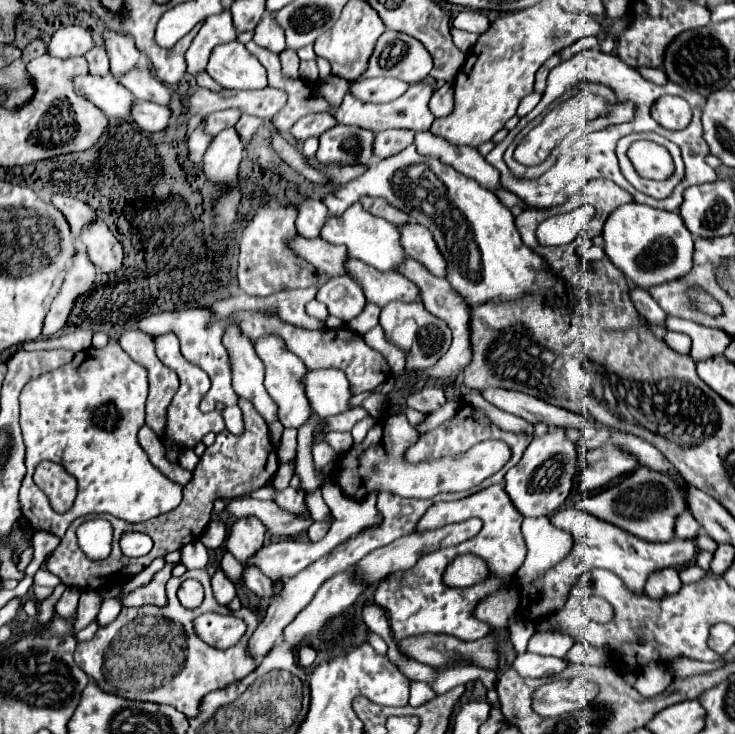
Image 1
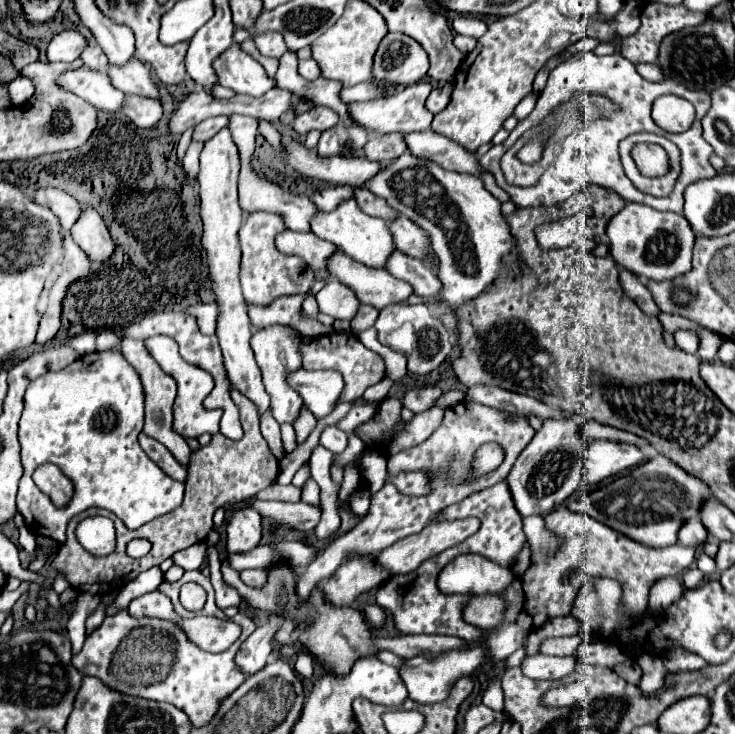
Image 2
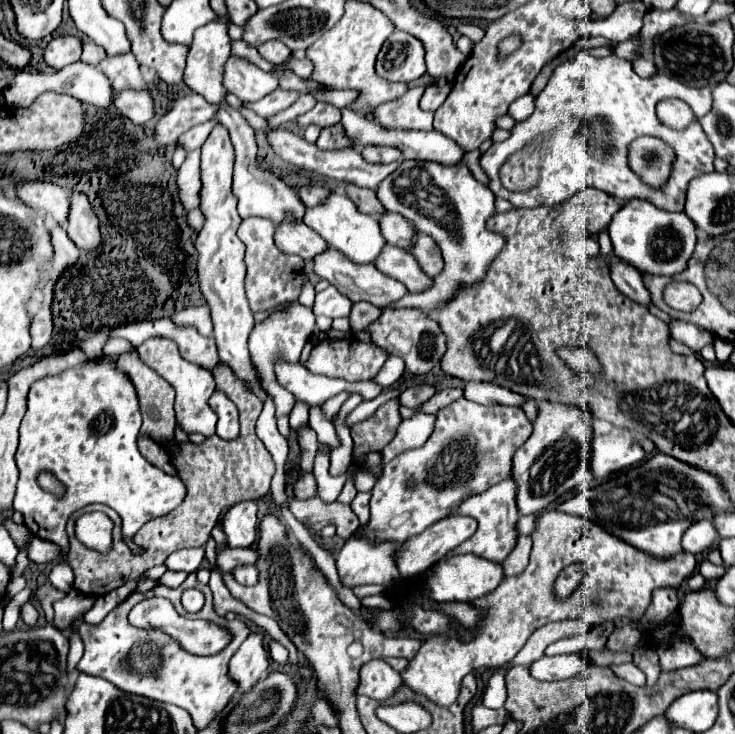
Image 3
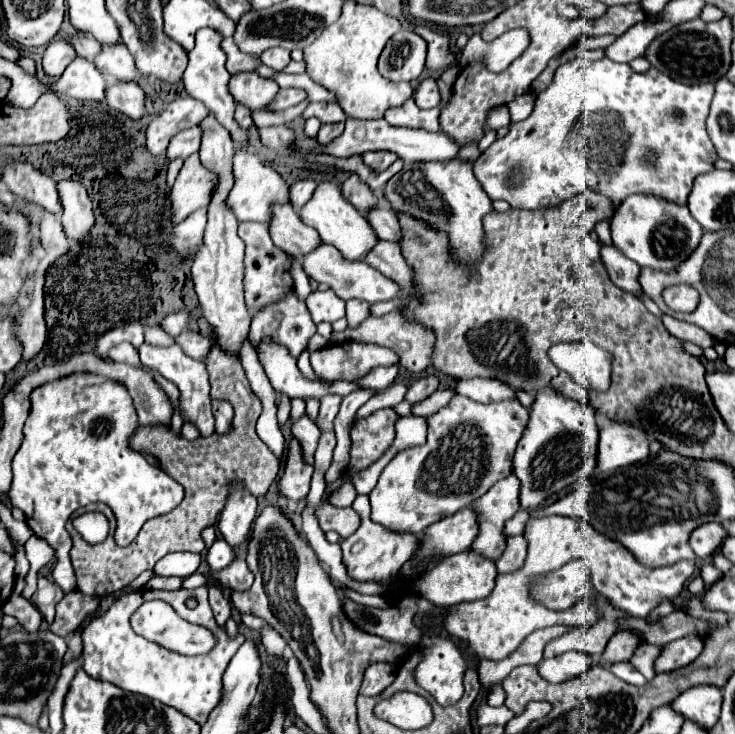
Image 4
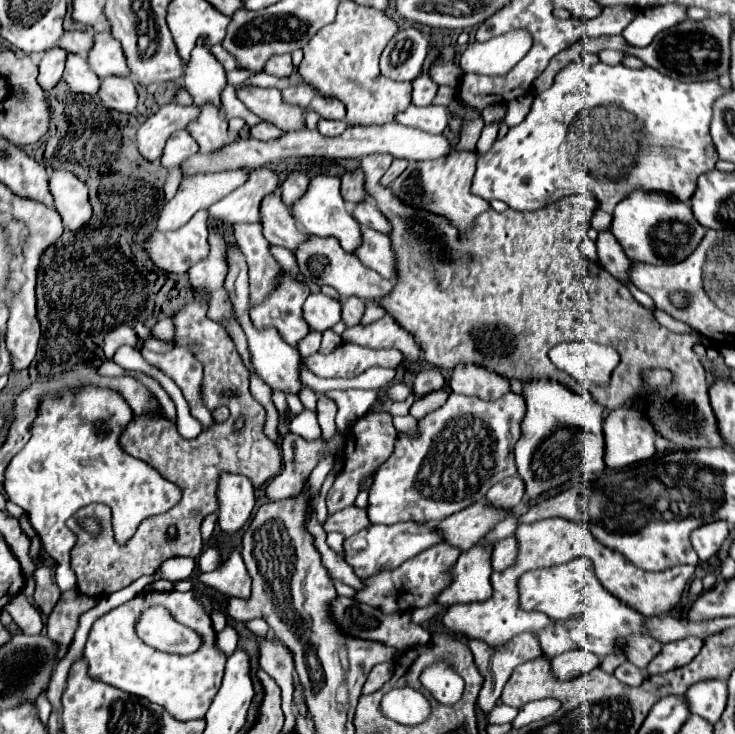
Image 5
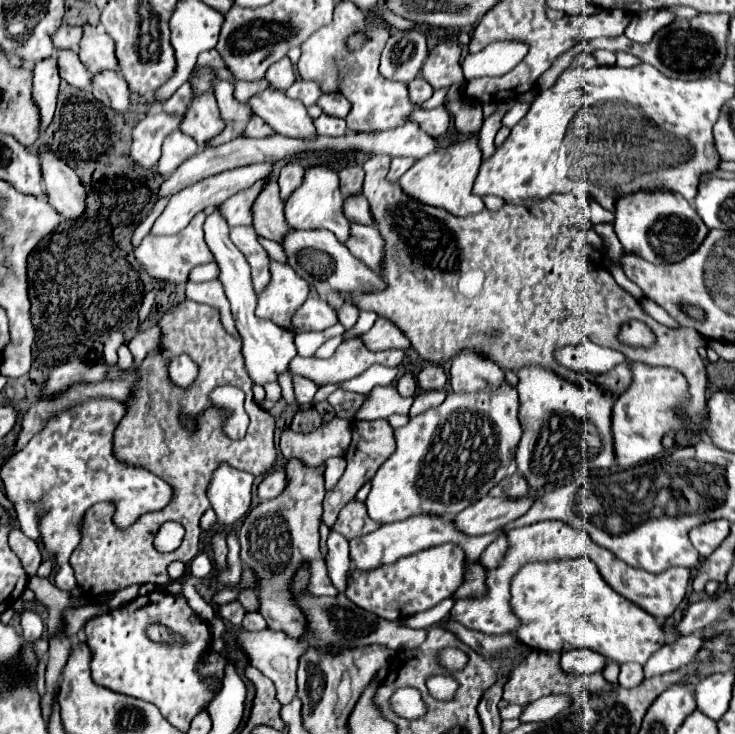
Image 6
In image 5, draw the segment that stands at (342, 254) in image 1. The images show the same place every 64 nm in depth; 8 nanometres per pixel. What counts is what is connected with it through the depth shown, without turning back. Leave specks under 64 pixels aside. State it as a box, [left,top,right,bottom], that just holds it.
[262,192,308,250]

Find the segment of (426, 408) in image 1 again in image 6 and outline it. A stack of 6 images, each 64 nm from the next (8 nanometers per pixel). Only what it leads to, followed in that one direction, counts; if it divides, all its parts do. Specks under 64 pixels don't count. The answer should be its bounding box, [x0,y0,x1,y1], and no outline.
[416,364,446,390]

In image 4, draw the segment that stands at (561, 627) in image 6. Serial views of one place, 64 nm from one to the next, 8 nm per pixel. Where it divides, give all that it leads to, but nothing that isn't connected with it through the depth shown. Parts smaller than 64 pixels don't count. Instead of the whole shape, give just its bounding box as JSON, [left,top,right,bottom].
[532,560,660,682]

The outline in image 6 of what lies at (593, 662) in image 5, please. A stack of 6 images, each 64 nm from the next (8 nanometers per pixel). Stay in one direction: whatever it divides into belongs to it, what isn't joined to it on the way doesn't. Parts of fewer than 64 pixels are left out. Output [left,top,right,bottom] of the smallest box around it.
[560,650,606,674]

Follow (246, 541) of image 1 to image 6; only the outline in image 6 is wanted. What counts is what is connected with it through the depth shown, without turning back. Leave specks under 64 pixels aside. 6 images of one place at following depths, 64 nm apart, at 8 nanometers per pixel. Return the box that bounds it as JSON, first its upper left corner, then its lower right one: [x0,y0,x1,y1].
[208,464,254,526]

